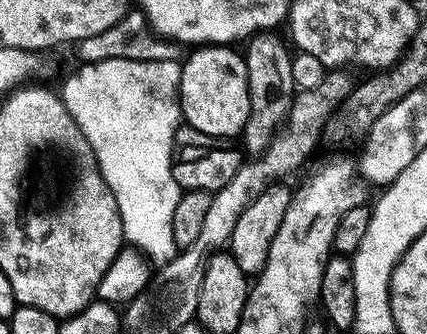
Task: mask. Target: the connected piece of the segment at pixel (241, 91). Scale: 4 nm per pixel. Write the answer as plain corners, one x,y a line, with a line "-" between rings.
201,45
189,60
181,63
180,75
180,107
182,120
201,133
221,138
236,138
240,136
247,123
250,112
250,93
247,89
247,65
244,54
229,45

